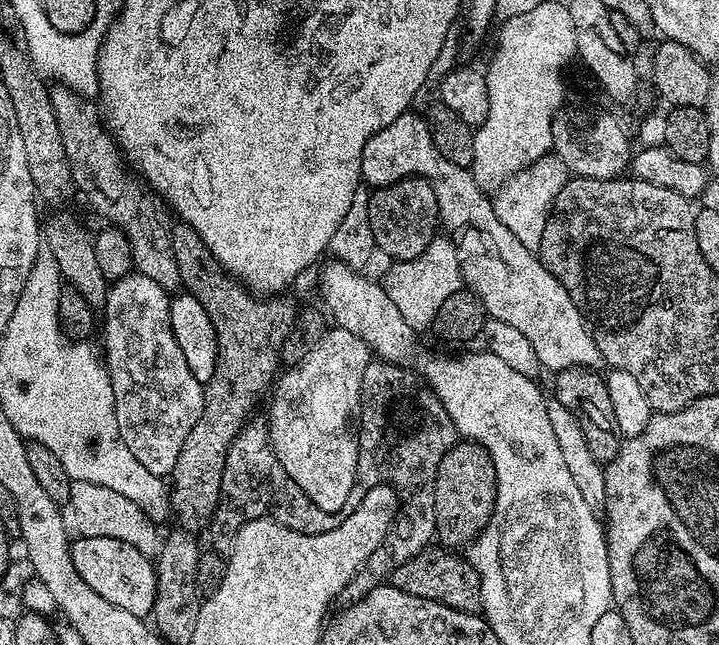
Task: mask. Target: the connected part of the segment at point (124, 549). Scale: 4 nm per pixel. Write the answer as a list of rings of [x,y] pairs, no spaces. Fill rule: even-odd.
[[[84,536],[79,539],[73,539],[70,547],[74,570],[78,570],[82,582],[96,594],[102,594],[106,602],[114,602],[114,606],[122,606],[122,610],[130,610],[135,616],[147,617],[156,597],[156,566],[150,557],[118,538]]]

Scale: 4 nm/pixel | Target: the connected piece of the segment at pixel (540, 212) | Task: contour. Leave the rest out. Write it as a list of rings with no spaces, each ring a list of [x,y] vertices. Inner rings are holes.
[[[555,154],[538,158],[530,166],[518,170],[513,176],[496,189],[494,207],[502,226],[522,242],[522,246],[536,250],[542,242],[542,230],[546,230],[548,215],[552,212],[554,198],[558,198],[558,190],[566,186],[570,179],[568,168]]]

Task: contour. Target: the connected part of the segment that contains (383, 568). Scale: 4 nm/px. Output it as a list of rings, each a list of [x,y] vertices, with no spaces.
[[[387,362],[366,366],[360,387],[358,405],[358,470],[359,483],[364,486],[391,484],[396,490],[398,511],[388,537],[377,546],[374,554],[350,578],[342,593],[345,601],[360,600],[366,593],[379,588],[402,562],[414,558],[429,547],[436,536],[434,514],[434,482],[438,462],[458,442],[458,433],[446,406],[432,393],[419,375],[408,373],[407,367]]]

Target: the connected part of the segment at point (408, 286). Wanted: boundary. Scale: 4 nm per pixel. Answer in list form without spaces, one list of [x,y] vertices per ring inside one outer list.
[[[437,238],[416,260],[402,260],[393,263],[392,269],[382,277],[388,297],[396,302],[398,310],[410,321],[413,329],[432,328],[432,320],[450,294],[462,288],[460,274],[461,255],[451,239]]]

